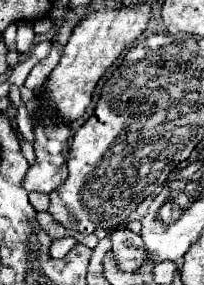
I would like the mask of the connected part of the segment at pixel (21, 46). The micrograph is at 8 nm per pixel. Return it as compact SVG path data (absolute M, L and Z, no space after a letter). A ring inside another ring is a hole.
M25 23L19 24L16 35L17 52L26 53L30 49L31 44L33 45L34 36L35 32L32 26Z

